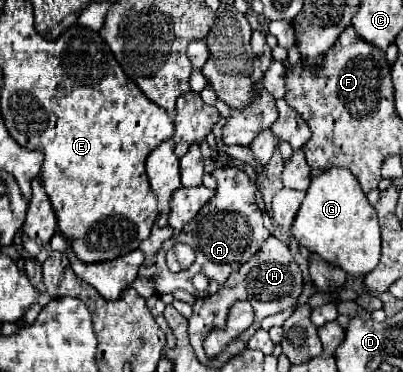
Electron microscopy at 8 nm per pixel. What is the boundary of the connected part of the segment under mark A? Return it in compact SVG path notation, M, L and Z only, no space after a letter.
M233 166L217 168L213 172L213 176L217 178L217 192L215 192L213 200L209 200L199 210L197 218L193 222L189 222L189 226L185 226L185 230L179 236L175 236L163 244L163 250L169 250L175 242L189 244L195 250L197 260L193 262L191 268L175 272L175 274L171 270L167 270L165 262L161 262L157 266L157 274L153 276L157 294L167 294L167 292L175 292L177 288L183 288L183 290L191 292L193 296L199 296L199 292L191 284L191 278L199 272L203 272L209 278L209 286L205 290L205 294L215 294L219 290L219 286L229 278L229 274L233 270L237 270L237 266L241 266L241 262L247 262L253 254L257 254L261 244L269 238L269 230L263 226L263 214L255 206L257 190L251 184L249 176L243 170L233 168Z

